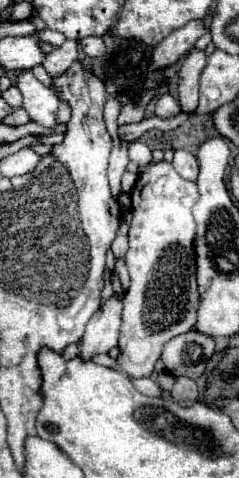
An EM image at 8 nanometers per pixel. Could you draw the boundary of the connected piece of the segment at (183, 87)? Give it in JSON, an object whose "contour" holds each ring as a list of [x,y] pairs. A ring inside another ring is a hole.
{"contour":[[[191,48],[179,70],[179,104],[183,112],[193,112],[199,100],[199,76],[205,68],[205,52]]]}

